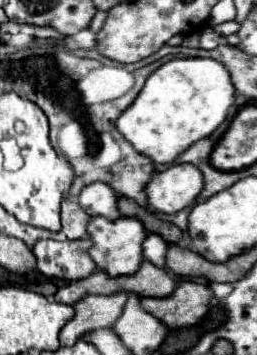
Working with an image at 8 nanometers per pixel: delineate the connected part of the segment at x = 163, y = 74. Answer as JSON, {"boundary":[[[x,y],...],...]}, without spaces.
{"boundary":[[[177,58],[157,68],[135,102],[119,116],[119,132],[157,164],[171,164],[191,144],[211,136],[235,102],[235,86],[223,64],[211,58]]]}

